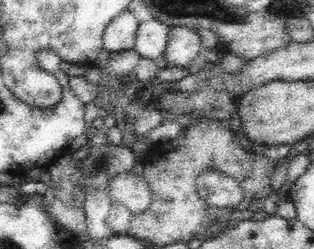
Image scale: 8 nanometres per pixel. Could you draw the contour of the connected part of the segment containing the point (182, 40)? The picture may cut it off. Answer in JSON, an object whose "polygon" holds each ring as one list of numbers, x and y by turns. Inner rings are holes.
{"polygon":[[172,26,168,32,164,58,167,66,189,66,197,55,203,52,201,39,194,29,184,26]]}

